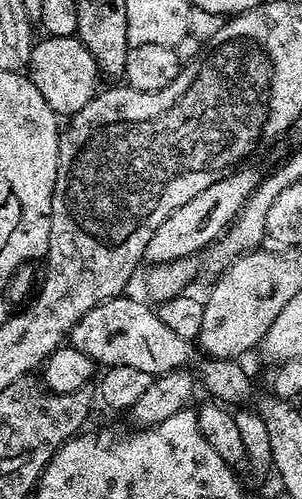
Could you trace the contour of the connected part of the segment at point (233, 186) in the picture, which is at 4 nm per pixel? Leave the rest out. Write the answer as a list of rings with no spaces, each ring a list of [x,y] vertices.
[[[242,166],[223,175],[216,182],[212,182],[208,190],[200,190],[196,198],[184,202],[184,206],[180,206],[171,216],[164,218],[164,222],[156,226],[156,234],[152,234],[144,250],[143,261],[150,266],[167,264],[172,260],[193,257],[193,252],[208,247],[214,239],[215,243],[237,219],[239,212],[246,207],[247,200],[260,183],[257,170],[246,167],[250,166]]]

